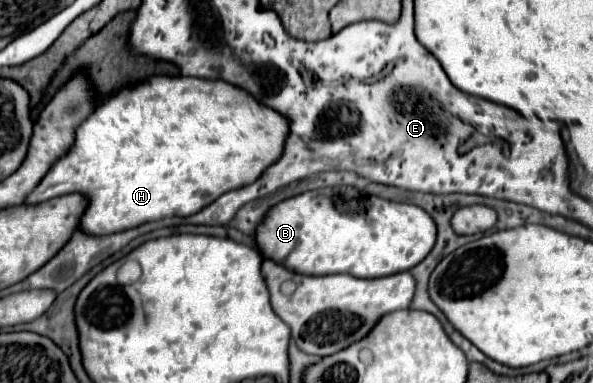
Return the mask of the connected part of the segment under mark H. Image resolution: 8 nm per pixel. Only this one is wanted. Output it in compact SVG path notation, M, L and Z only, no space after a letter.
M155 76L135 88L117 92L83 120L75 130L73 146L57 158L37 188L25 198L25 204L39 204L77 192L87 198L79 230L91 236L109 236L167 216L185 218L217 200L223 192L255 182L281 156L287 132L289 124L283 116L223 80Z

